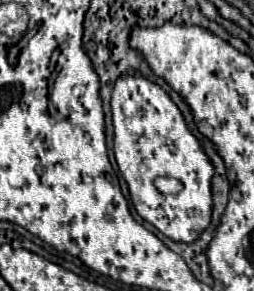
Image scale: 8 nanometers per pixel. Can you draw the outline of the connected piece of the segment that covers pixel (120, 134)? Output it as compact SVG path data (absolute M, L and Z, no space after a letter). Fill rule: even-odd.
M123 74L113 88L111 96L111 110L113 110L113 122L115 122L115 158L121 176L125 178L131 194L131 202L137 210L137 214L151 222L159 232L169 236L175 242L193 242L199 238L199 234L209 226L211 220L211 178L213 178L213 166L205 152L199 146L199 140L189 132L179 108L171 102L167 92L159 88L157 84L149 82L141 74ZM157 176L171 176L183 182L183 192L175 196L159 194L155 188Z

